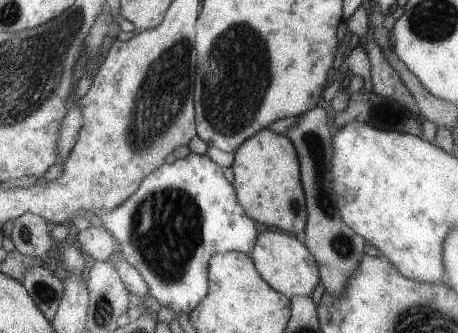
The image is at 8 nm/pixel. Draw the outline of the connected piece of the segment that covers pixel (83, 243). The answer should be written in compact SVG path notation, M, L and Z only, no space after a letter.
M91 225L73 234L75 242L89 262L105 261L115 250L112 236L101 227Z

